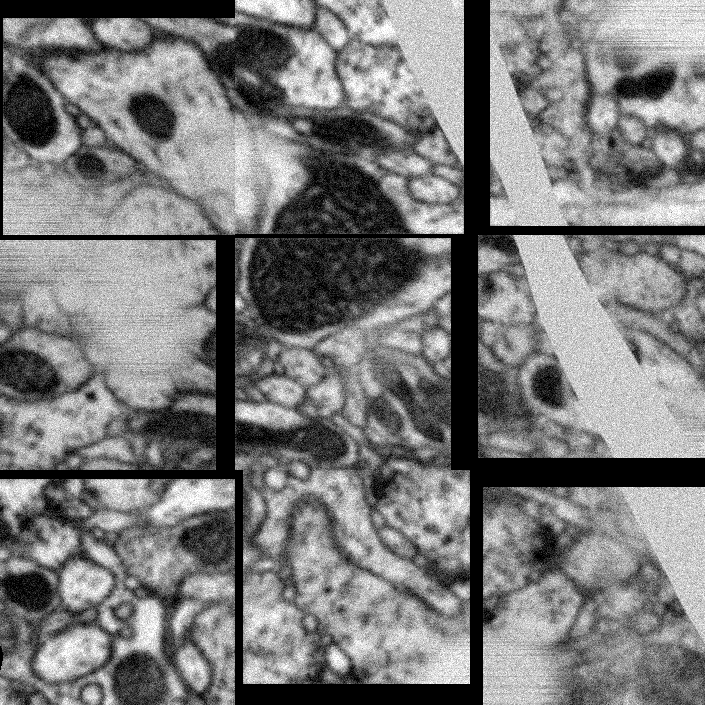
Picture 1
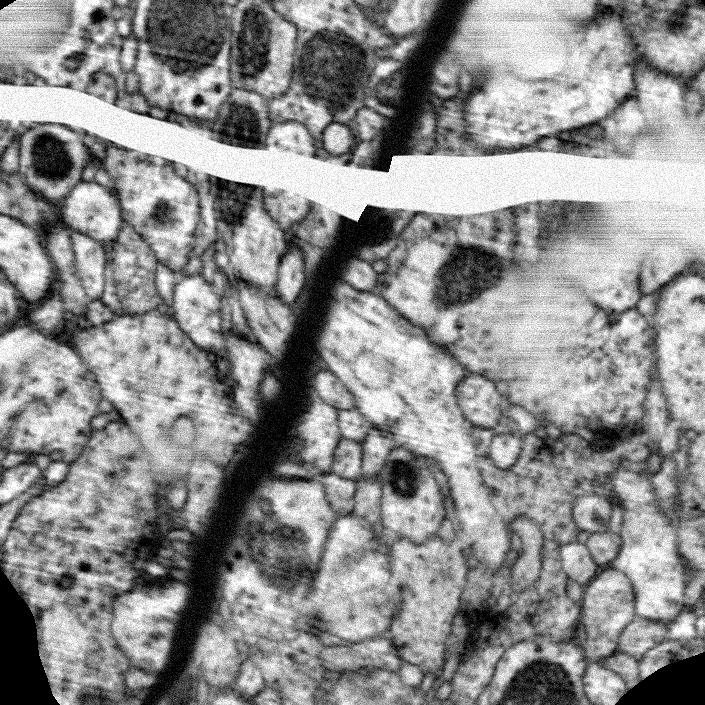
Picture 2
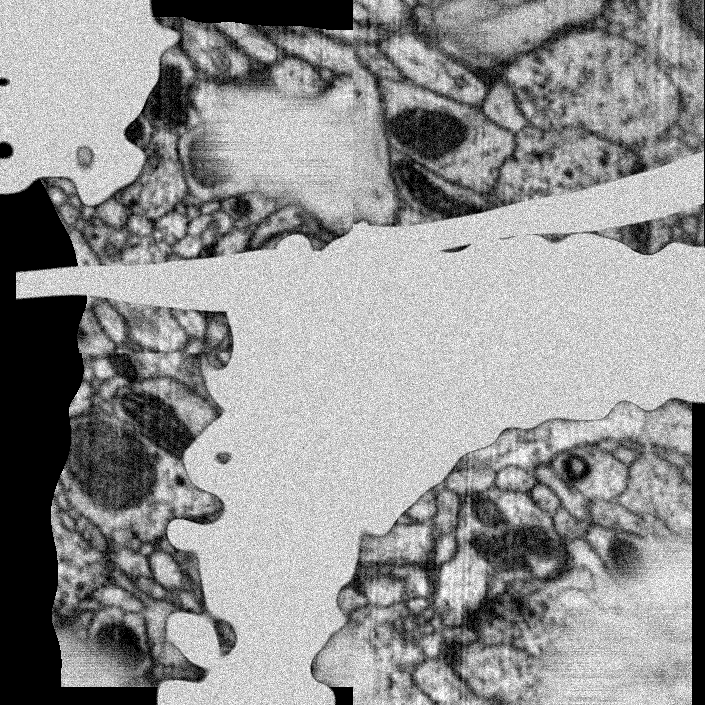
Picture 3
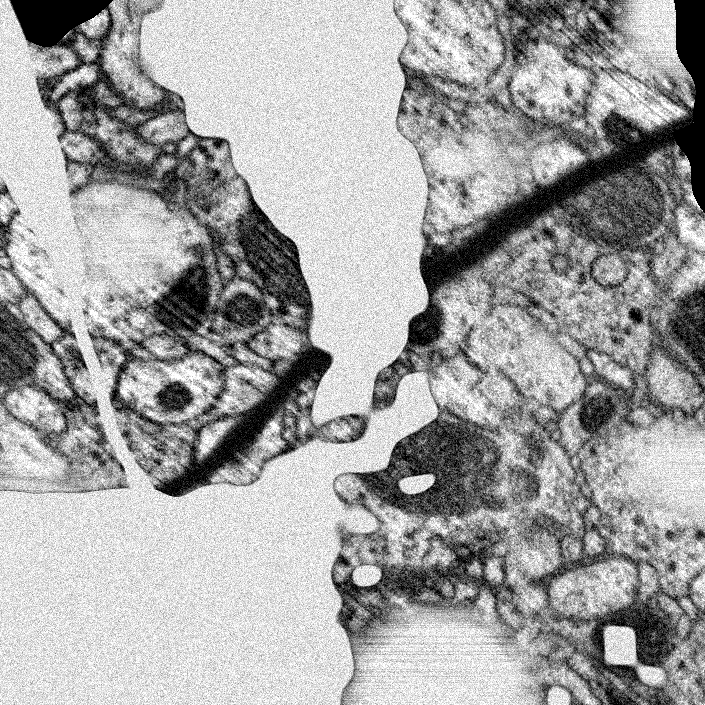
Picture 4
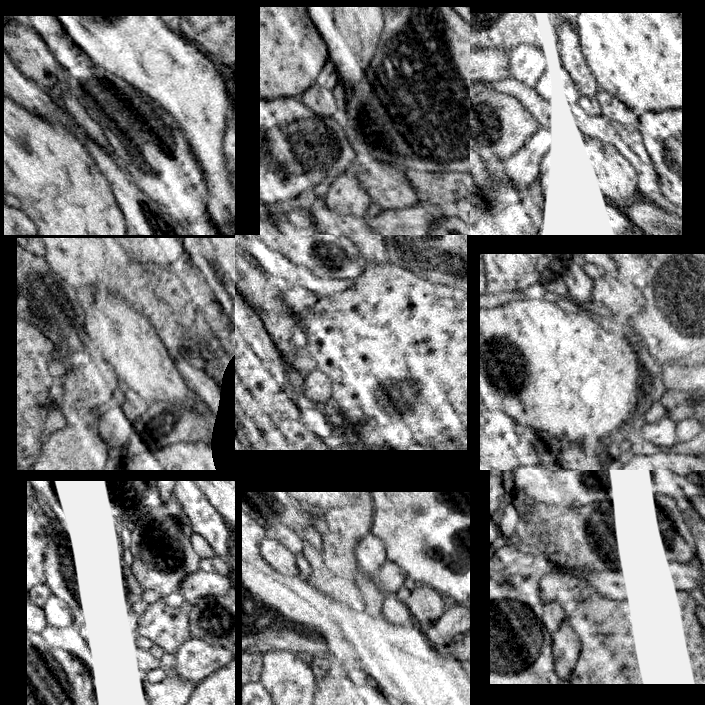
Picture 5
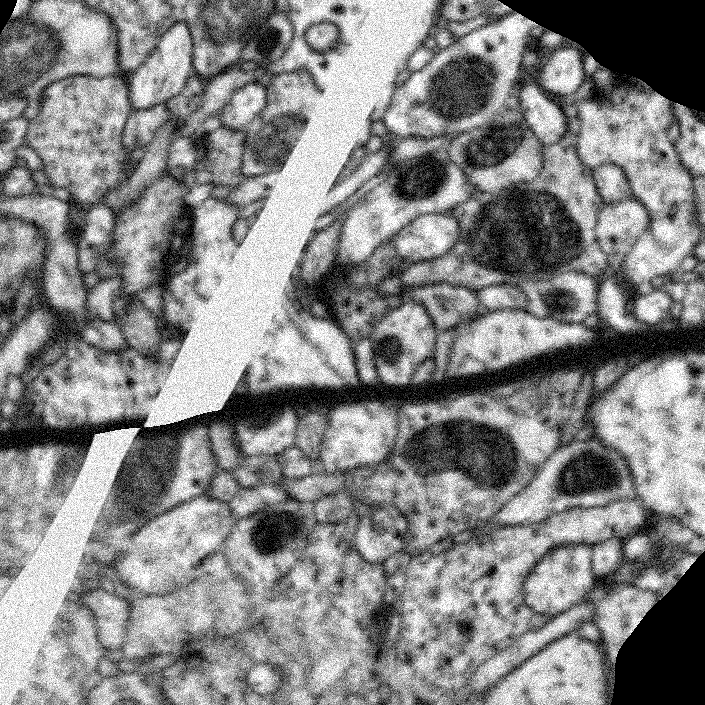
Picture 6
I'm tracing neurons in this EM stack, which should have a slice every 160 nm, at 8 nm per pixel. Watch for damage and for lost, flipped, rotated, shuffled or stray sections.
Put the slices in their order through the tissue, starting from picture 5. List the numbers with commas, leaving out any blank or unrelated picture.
5, 1, 3, 2, 6, 4

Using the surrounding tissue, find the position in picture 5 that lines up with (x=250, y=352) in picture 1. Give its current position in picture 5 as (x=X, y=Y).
(x=304, y=156)

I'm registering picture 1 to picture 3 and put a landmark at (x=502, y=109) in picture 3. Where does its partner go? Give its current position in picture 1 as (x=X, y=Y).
(x=322, y=13)

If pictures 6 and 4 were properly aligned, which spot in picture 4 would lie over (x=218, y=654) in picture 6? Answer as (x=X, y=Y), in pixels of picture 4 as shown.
(x=550, y=324)

